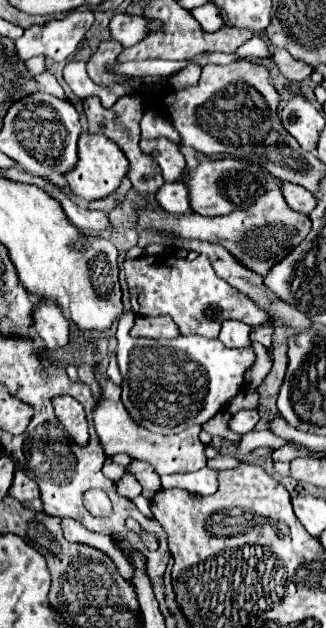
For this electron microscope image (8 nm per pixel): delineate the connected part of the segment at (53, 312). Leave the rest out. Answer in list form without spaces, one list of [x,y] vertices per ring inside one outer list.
[[[39,300],[35,306],[35,332],[45,342],[45,348],[63,348],[69,342],[69,320],[57,304]]]

